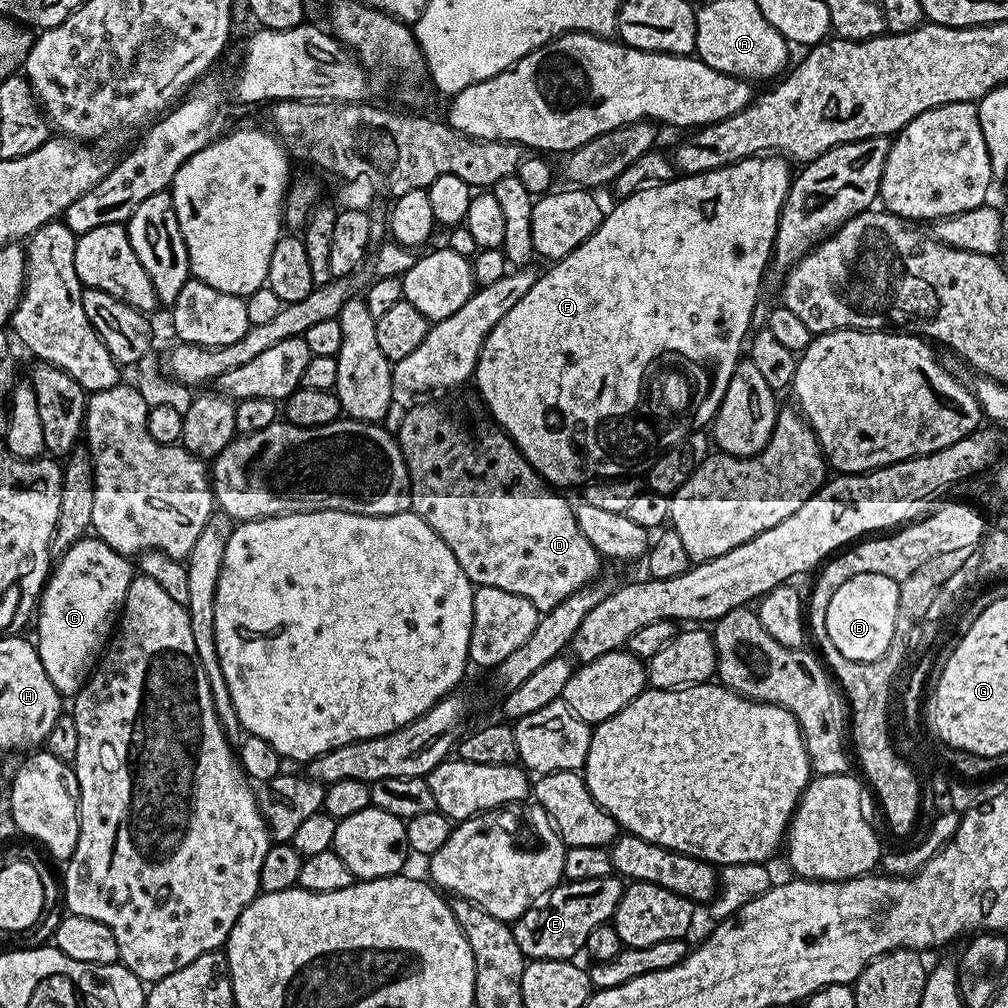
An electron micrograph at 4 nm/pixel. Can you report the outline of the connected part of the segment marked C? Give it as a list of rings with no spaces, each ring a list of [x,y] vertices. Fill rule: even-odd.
[[[85,538],[59,555],[40,594],[38,611],[34,616],[36,636],[34,643],[42,666],[62,694],[75,694],[84,687],[92,675],[110,637],[118,623],[121,607],[126,598],[126,590],[134,575],[129,557],[114,551],[106,542],[98,538]]]

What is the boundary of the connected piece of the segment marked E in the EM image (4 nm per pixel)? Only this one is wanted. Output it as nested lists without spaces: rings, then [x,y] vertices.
[[[613,874],[602,878],[586,878],[586,882],[569,880],[551,888],[547,896],[540,897],[514,922],[518,946],[522,946],[524,957],[528,960],[572,960],[576,955],[581,955],[590,930],[594,930],[594,926],[599,924],[609,923],[615,917],[616,907],[625,887],[625,881],[619,875]]]

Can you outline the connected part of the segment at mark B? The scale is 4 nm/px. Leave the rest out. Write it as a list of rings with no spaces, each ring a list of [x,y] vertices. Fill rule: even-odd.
[[[860,573],[850,578],[850,582],[842,582],[826,611],[827,633],[834,646],[838,646],[838,654],[862,663],[882,659],[890,646],[890,638],[894,638],[899,605],[900,581],[886,578],[886,574]]]

